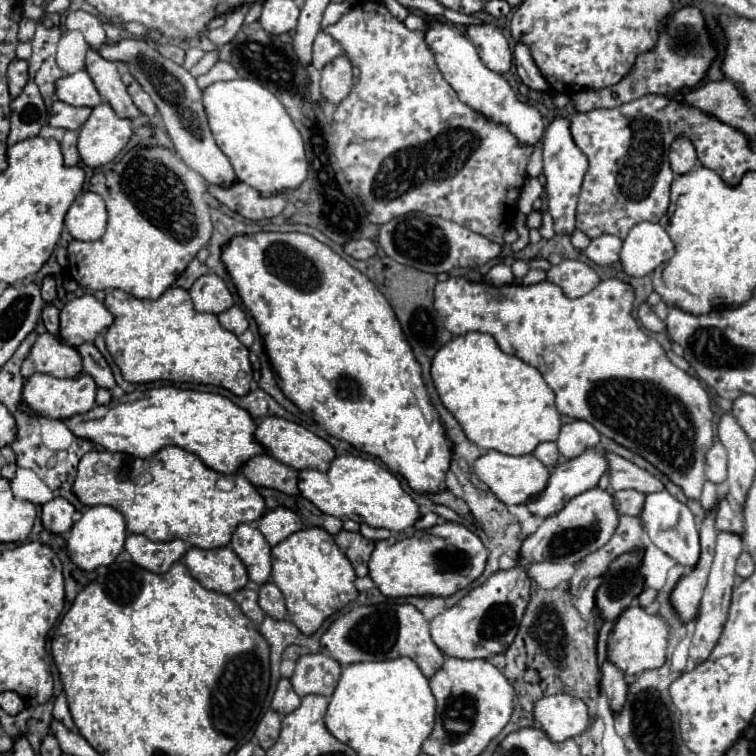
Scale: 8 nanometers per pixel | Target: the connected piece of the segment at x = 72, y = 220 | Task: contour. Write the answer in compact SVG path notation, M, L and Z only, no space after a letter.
M89 190L81 192L65 214L65 228L75 240L99 240L107 228L107 208L103 198Z

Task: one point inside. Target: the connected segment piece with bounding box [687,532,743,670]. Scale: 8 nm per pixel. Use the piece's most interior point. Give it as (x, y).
(713, 613)

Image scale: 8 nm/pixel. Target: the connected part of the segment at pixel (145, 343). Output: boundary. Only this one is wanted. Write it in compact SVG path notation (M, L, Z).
M171 286L159 300L139 300L123 290L111 290L105 296L105 306L115 316L115 322L107 328L105 342L115 364L119 366L127 382L193 382L223 386L235 396L247 396L249 384L253 380L253 368L249 362L249 350L239 342L235 334L223 330L215 314L203 314L193 308L191 296L179 286Z

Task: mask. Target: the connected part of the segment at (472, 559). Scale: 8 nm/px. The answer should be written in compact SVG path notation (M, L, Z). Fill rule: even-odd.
M463 528L459 538L439 538L433 534L423 536L391 536L389 540L377 542L371 560L369 576L377 584L383 596L453 596L457 590L467 588L473 580L483 574L487 560L487 548L471 530Z

